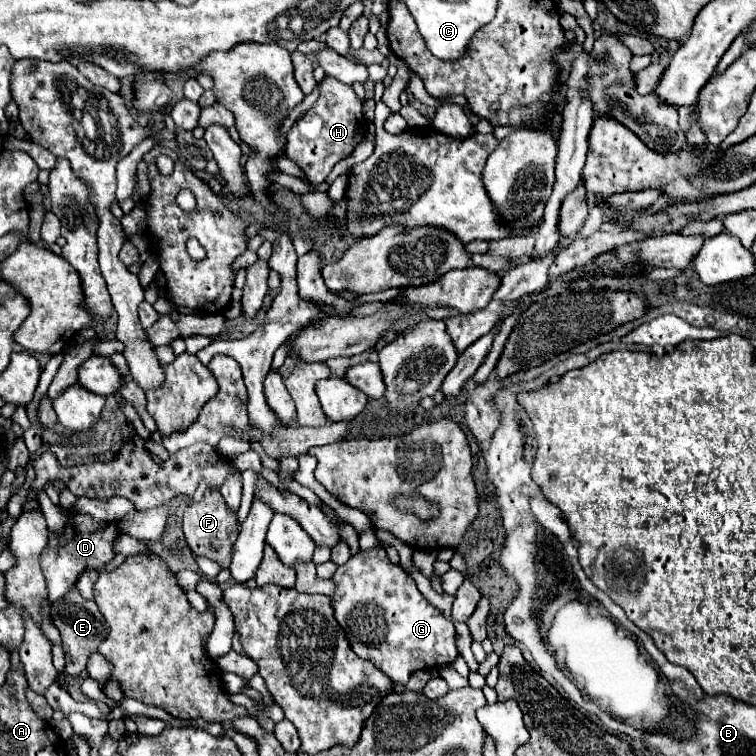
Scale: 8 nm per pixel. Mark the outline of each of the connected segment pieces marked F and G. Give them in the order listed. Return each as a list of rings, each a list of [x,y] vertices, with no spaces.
[[[206,489],[202,501],[190,503],[184,509],[184,535],[186,535],[188,547],[192,549],[194,555],[208,557],[208,559],[216,561],[222,569],[226,569],[230,565],[232,545],[238,537],[238,519],[236,519],[236,515],[232,515],[226,509],[224,499],[218,489]]]
[[[360,551],[336,569],[332,581],[336,585],[334,597],[330,597],[334,617],[342,625],[352,651],[372,661],[394,683],[406,685],[414,671],[450,665],[458,657],[454,623],[424,599],[414,579],[392,565],[386,551]]]

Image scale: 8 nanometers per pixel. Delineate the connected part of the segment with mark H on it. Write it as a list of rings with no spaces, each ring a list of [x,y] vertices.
[[[326,77],[320,85],[320,99],[288,133],[286,157],[298,163],[308,181],[322,183],[332,167],[346,159],[356,145],[364,139],[364,113],[362,101],[354,93],[354,89],[334,77]]]

